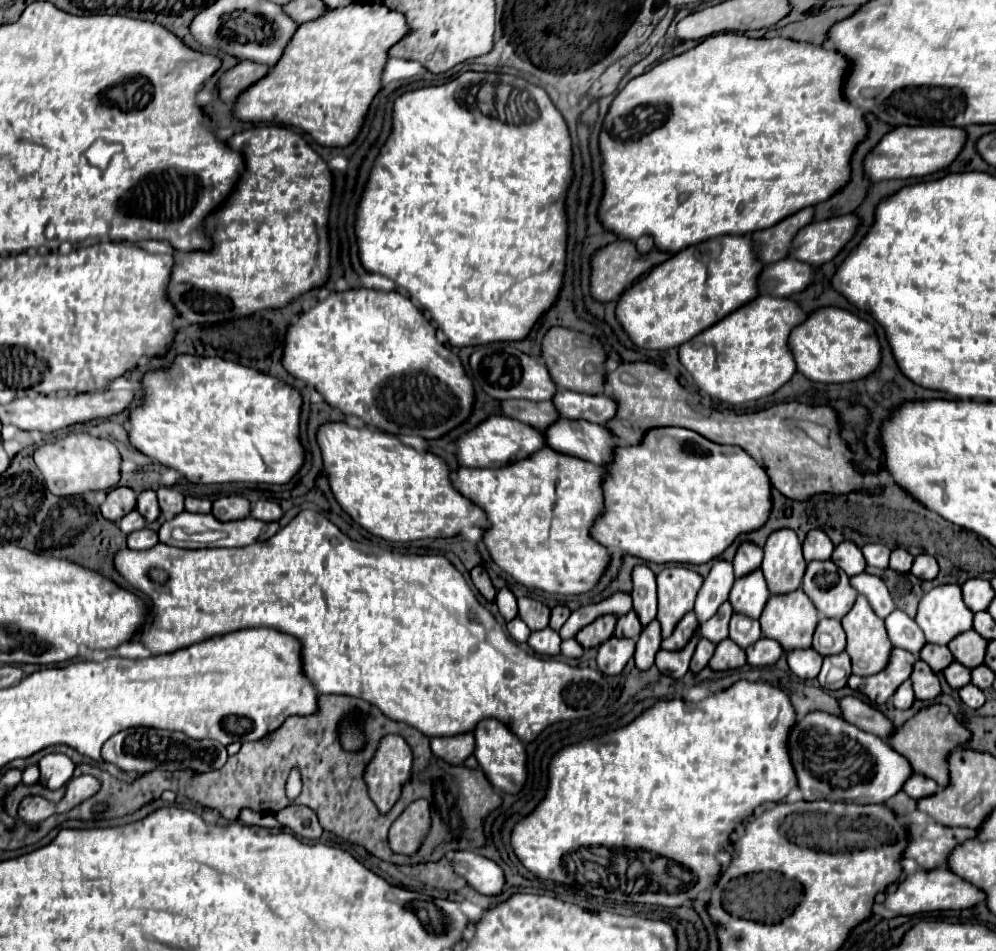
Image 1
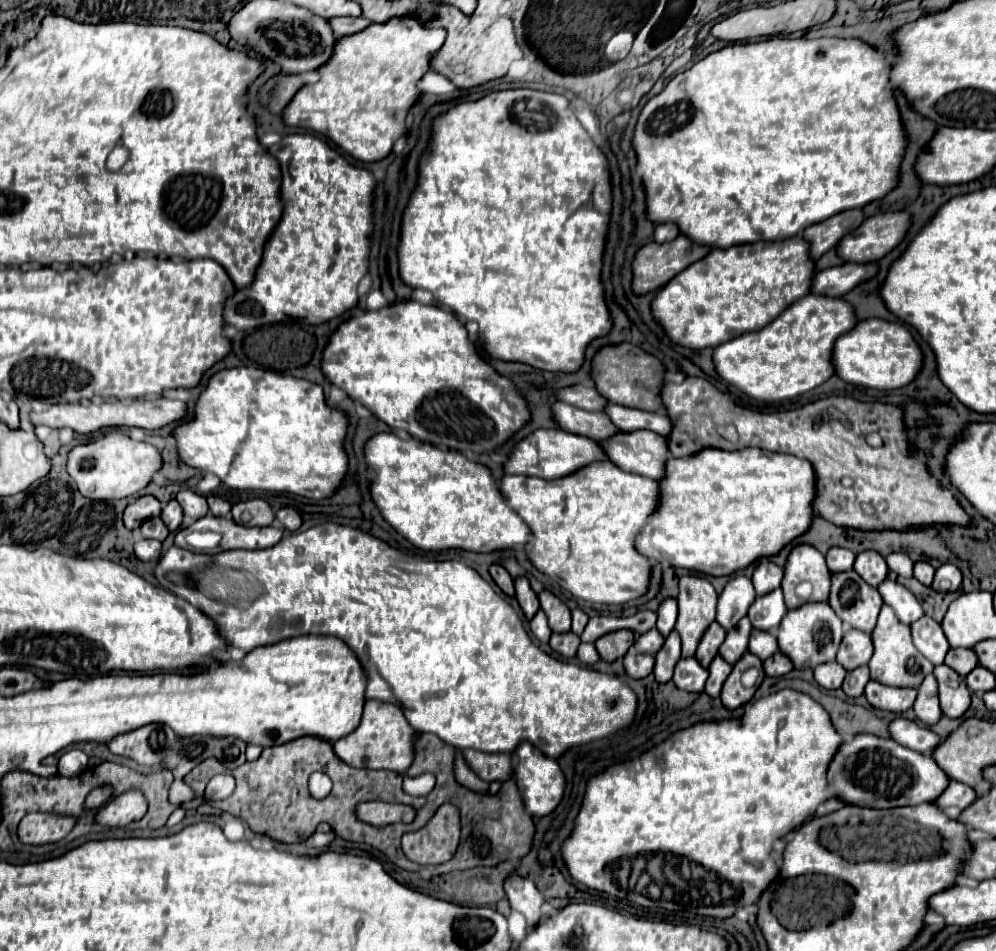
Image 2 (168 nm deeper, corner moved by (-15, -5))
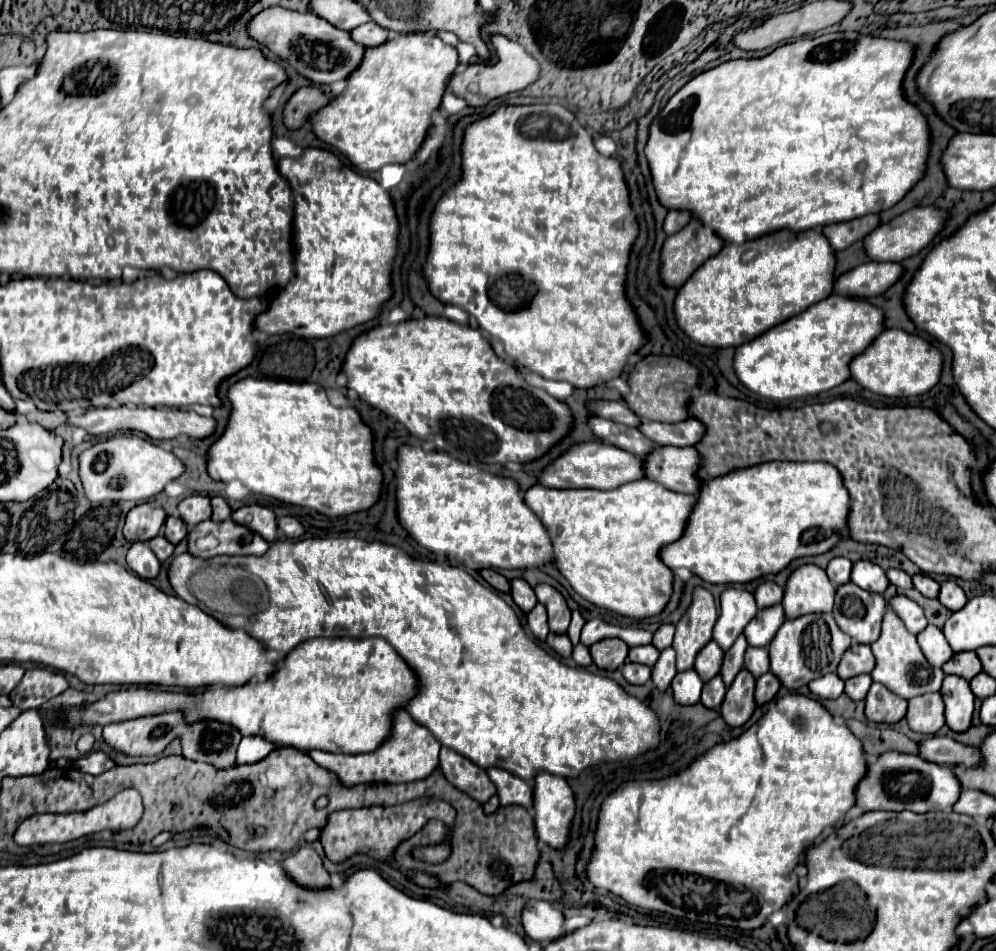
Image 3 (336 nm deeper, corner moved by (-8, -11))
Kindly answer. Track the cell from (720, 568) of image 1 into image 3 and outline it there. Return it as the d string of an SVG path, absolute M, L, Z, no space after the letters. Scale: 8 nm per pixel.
M728 587L720 595L720 617L714 625L714 641L728 651L736 637L744 631L744 627L758 613L754 595L740 587Z

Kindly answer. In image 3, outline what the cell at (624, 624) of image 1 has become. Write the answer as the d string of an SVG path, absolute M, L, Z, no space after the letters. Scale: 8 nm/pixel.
M642 645L642 647L632 647L632 649L630 649L628 661L632 661L632 663L642 663L642 665L652 667L652 665L658 661L658 655L660 655L660 651L656 651L654 645Z

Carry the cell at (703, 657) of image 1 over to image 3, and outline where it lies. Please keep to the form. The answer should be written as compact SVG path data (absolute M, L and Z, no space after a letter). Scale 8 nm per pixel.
M716 675L712 681L708 681L702 689L702 703L708 707L708 709L718 709L724 701L724 695L726 695L726 685L722 683L722 677Z

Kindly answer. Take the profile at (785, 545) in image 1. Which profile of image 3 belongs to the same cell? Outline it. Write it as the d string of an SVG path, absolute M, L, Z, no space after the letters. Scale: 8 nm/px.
M816 565L798 567L784 589L784 613L786 619L796 619L808 613L828 613L832 611L836 597L836 587L828 581L824 569Z

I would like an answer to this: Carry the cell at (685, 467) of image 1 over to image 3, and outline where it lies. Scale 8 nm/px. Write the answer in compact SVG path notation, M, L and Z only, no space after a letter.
M772 461L752 469L728 473L728 477L704 481L698 493L696 509L692 511L684 535L662 549L662 561L670 569L686 567L706 583L750 583L764 575L776 575L794 559L822 555L834 549L842 539L850 539L848 513L850 497L844 489L840 471L830 463L792 463Z

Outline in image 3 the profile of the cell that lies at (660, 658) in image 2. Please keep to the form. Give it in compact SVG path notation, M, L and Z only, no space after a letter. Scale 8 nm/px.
M672 647L664 649L660 653L660 659L652 667L652 683L658 691L666 691L676 675L676 653Z

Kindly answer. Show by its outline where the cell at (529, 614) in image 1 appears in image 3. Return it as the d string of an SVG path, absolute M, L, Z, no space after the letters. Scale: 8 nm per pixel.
M540 583L534 587L538 601L548 609L548 623L550 623L550 631L552 633L566 633L568 625L570 625L570 609L566 599L552 587L546 583Z

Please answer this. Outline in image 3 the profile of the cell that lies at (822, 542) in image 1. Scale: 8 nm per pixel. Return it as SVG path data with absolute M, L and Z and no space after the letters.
M836 557L828 563L828 577L830 581L838 587L838 585L844 585L850 581L850 571L852 571L852 561L846 559L846 557Z

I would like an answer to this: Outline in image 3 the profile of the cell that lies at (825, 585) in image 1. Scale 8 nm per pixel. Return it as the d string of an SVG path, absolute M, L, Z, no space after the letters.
M854 583L840 585L836 591L834 619L854 643L870 645L880 637L886 601L878 593L868 593Z

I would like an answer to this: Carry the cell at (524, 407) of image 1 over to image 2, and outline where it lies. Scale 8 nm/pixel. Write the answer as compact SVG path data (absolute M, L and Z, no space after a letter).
M561 401L551 405L551 415L553 415L553 421L557 423L559 429L565 429L569 433L583 435L589 439L607 439L619 431L609 421L607 415L583 411L583 409L577 409L577 407L561 403Z

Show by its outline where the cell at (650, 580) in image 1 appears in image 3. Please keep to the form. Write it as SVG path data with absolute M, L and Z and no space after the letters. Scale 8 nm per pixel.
M662 625L656 633L654 633L654 641L652 645L662 651L664 647L670 647L672 645L672 639L674 639L674 625Z

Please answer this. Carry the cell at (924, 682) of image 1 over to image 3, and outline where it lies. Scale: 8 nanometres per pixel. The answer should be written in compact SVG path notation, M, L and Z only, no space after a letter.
M946 675L942 697L946 703L946 725L956 733L968 731L974 715L974 693L970 683L958 675Z

